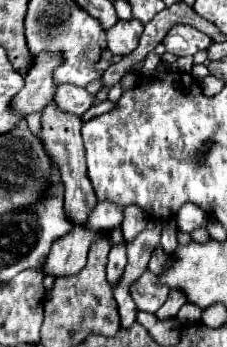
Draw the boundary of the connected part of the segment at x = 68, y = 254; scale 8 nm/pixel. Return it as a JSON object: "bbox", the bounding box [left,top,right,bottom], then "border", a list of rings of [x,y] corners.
{"bbox":[42,225,106,277],"border":[[[76,225],[70,235],[52,245],[50,257],[46,259],[42,271],[52,277],[78,275],[86,265],[86,249],[90,247],[90,241],[94,241],[94,237],[106,237],[106,233]]]}

